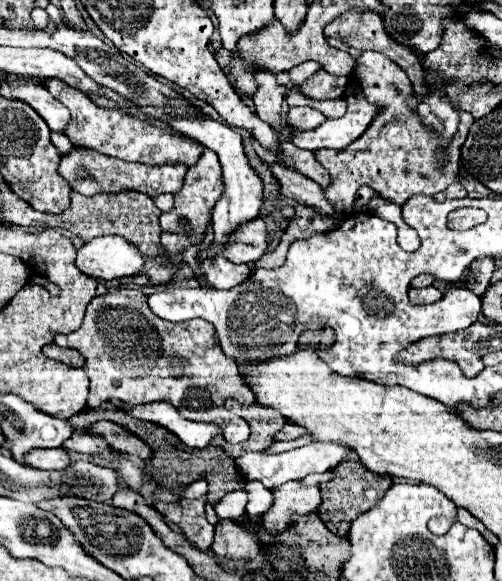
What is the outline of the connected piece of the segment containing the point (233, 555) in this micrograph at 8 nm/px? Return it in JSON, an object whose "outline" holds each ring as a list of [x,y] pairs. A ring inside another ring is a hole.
{"outline":[[[219,520],[211,550],[213,554],[231,560],[253,560],[259,554],[259,540],[253,532],[243,530],[237,522]]]}

